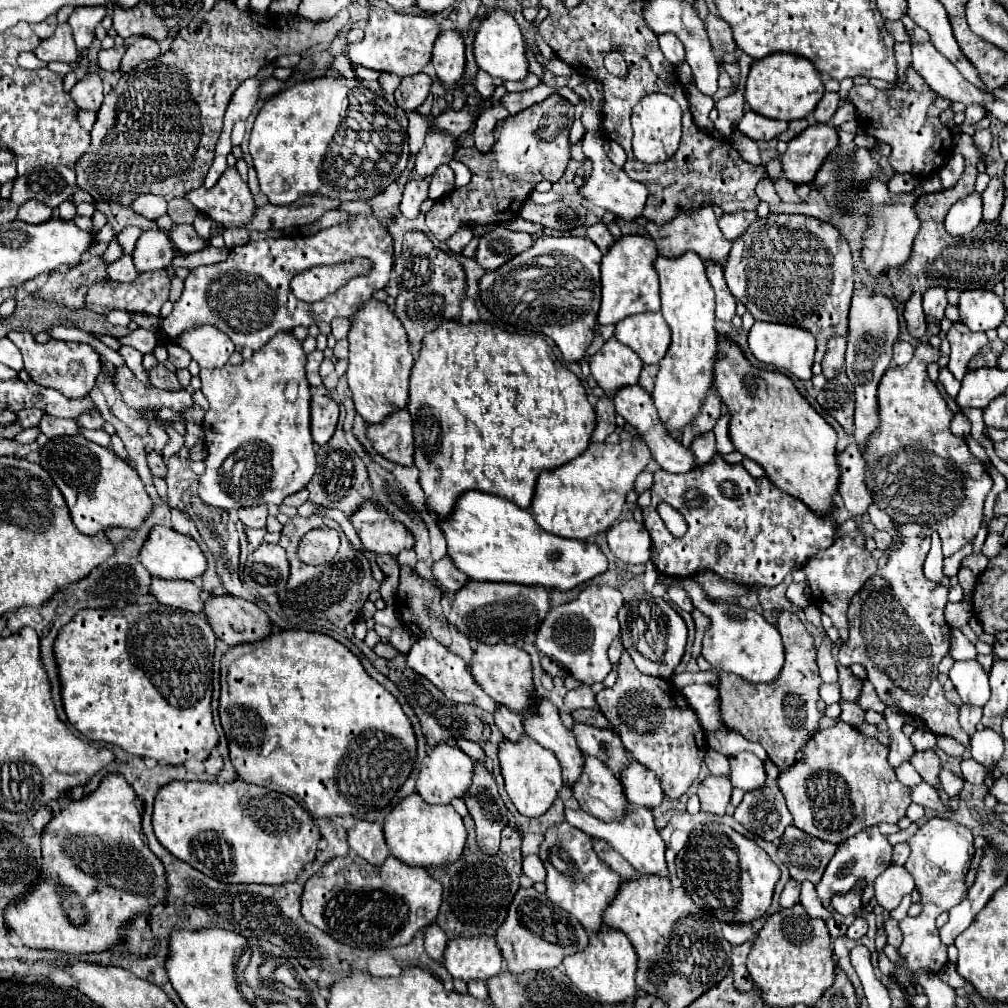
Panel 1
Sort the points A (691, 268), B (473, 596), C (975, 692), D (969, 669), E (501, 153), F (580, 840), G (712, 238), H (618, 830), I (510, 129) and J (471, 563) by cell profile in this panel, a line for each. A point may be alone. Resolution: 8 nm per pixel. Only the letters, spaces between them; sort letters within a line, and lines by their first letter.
A
B
C D
E I
F
G
H
J

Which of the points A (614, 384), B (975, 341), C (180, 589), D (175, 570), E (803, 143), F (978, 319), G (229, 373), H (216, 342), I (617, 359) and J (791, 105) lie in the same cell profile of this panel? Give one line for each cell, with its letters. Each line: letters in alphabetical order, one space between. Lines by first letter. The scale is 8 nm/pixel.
A I
B
C
D
E
F
G
H
J

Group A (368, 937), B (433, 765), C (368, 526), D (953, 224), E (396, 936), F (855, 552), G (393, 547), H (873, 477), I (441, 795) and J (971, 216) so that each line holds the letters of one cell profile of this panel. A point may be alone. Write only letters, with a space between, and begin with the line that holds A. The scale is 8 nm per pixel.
A E
B I
C G
D J
F
H

